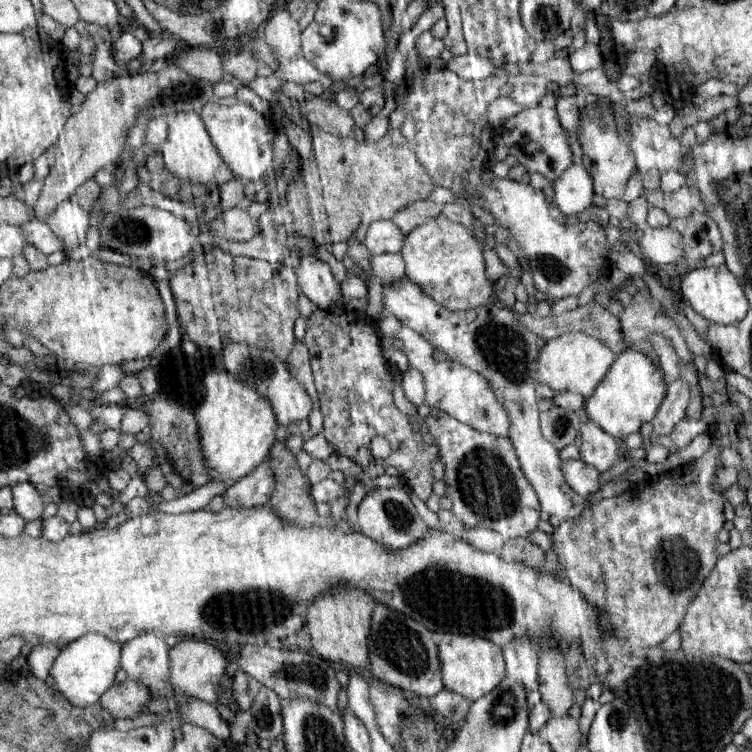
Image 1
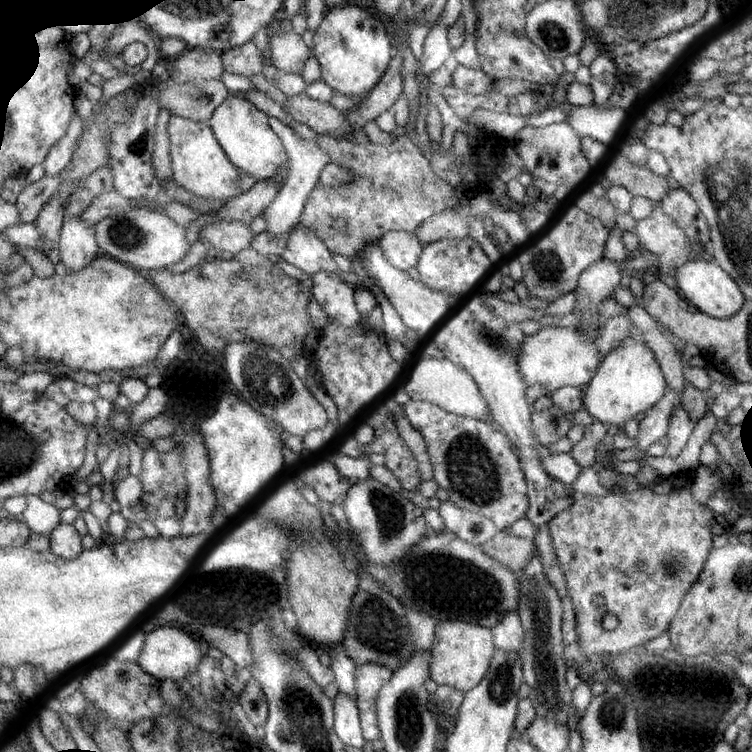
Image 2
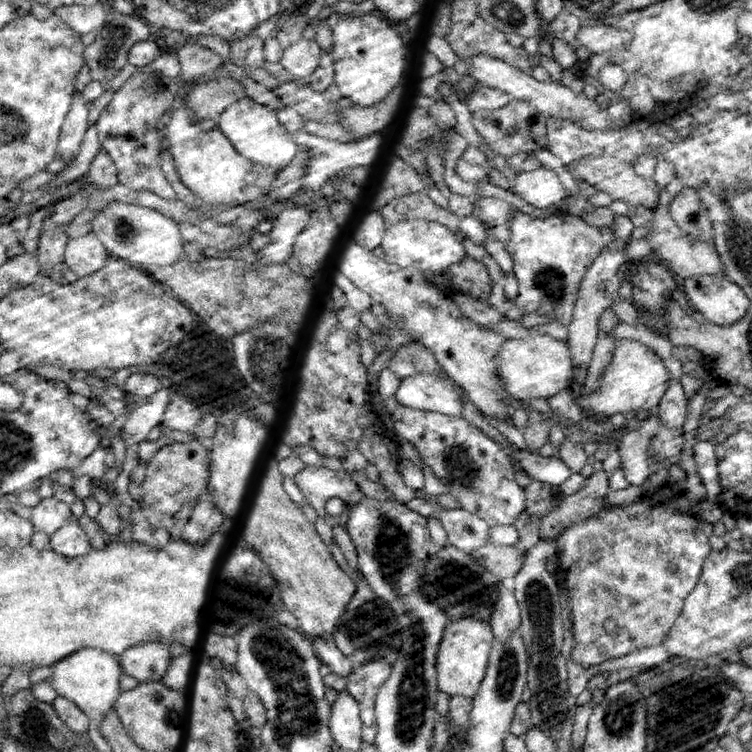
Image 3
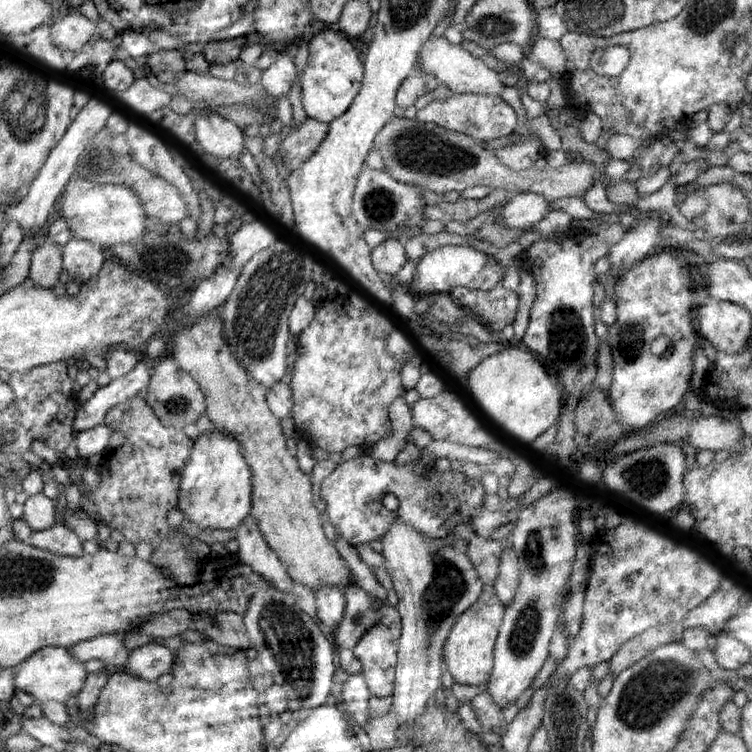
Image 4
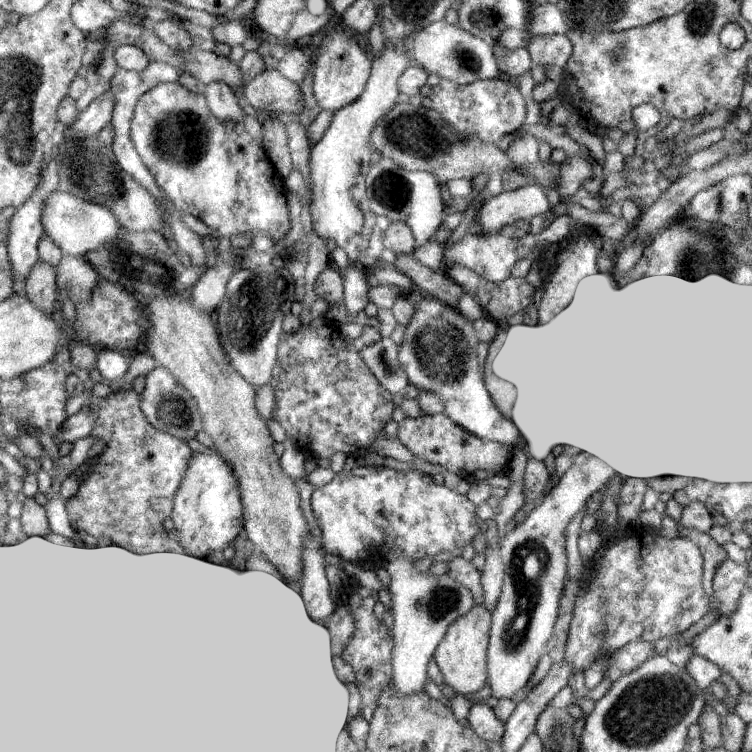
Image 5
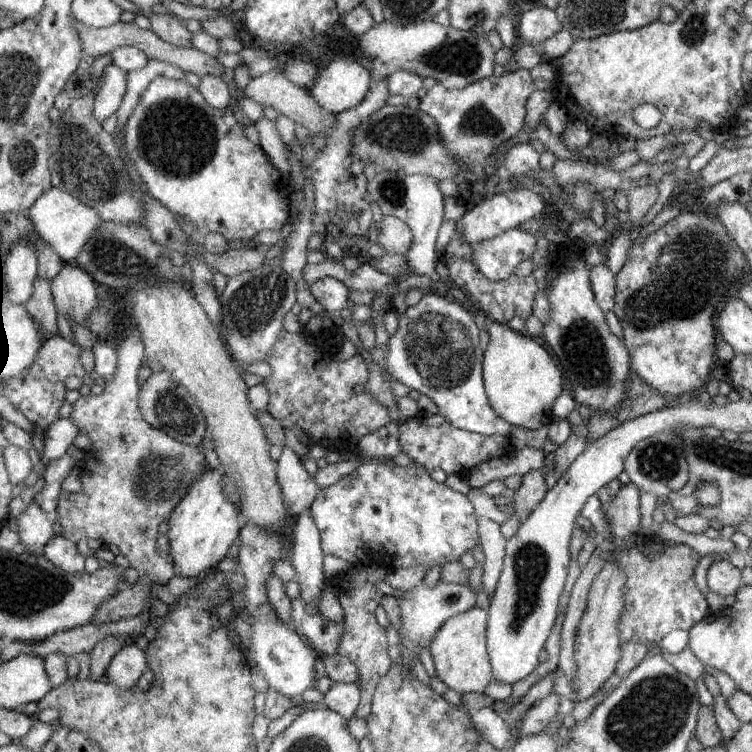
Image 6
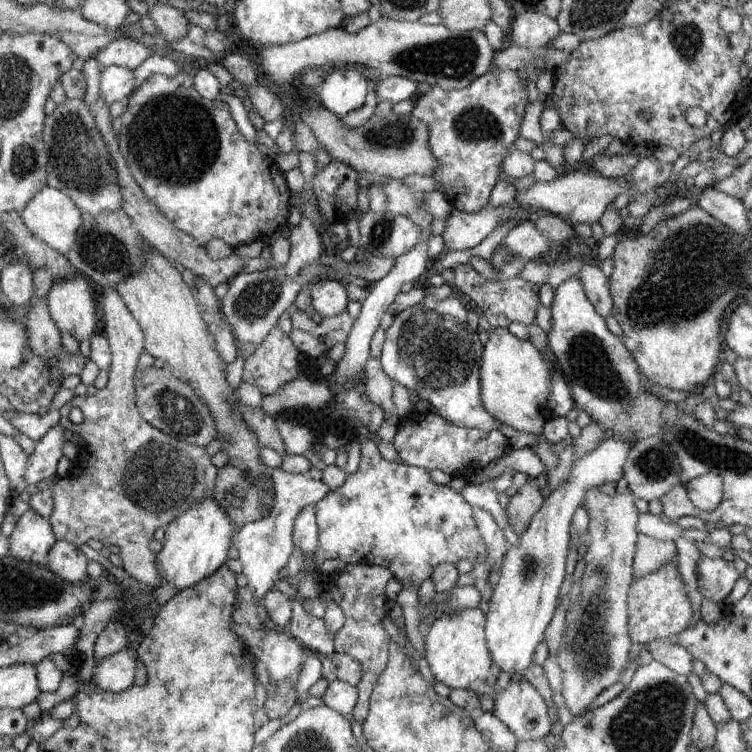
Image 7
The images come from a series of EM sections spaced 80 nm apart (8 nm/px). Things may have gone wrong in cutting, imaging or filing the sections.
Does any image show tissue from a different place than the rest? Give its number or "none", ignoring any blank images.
none

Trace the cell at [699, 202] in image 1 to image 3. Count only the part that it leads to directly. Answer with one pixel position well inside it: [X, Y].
[610, 176]

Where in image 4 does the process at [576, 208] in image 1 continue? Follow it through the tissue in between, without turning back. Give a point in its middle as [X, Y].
[523, 210]

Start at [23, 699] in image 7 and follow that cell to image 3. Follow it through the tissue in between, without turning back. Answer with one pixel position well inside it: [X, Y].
[90, 678]

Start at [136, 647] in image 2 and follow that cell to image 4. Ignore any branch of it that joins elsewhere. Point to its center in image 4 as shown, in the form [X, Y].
[110, 650]

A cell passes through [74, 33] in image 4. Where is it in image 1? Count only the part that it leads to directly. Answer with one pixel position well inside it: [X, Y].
[56, 2]

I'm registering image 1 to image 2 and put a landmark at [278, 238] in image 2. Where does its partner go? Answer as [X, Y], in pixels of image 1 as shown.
[269, 229]

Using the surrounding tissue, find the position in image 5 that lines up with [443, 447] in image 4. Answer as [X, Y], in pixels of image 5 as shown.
[429, 465]

